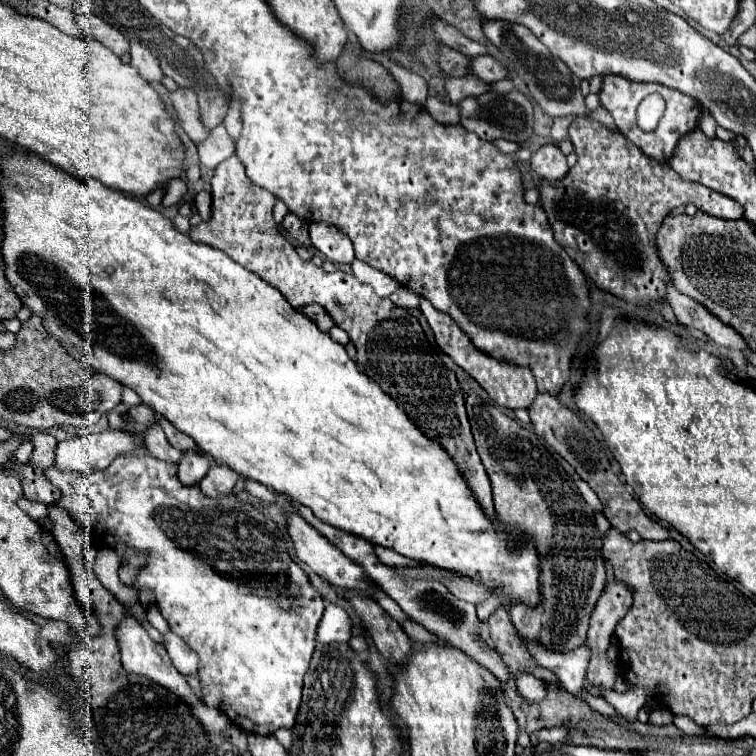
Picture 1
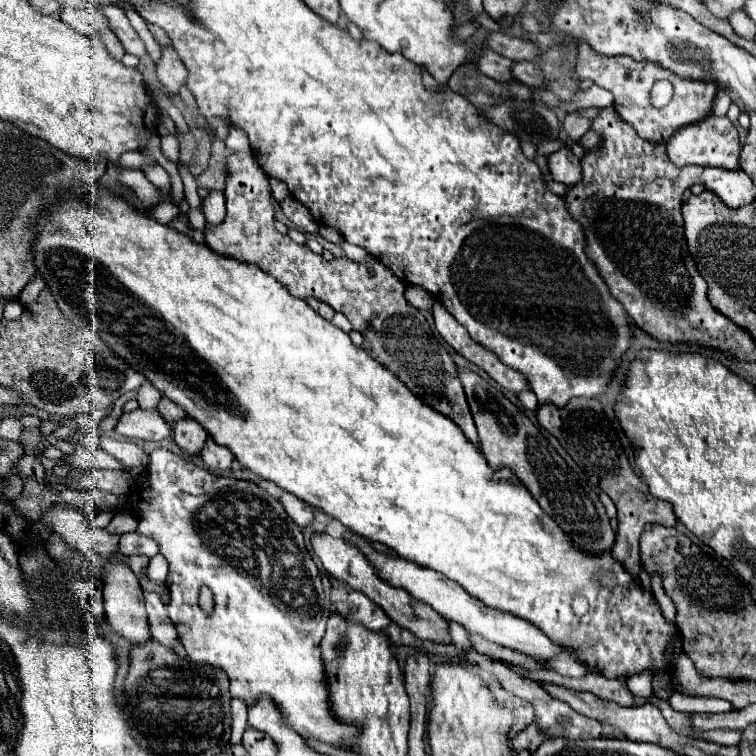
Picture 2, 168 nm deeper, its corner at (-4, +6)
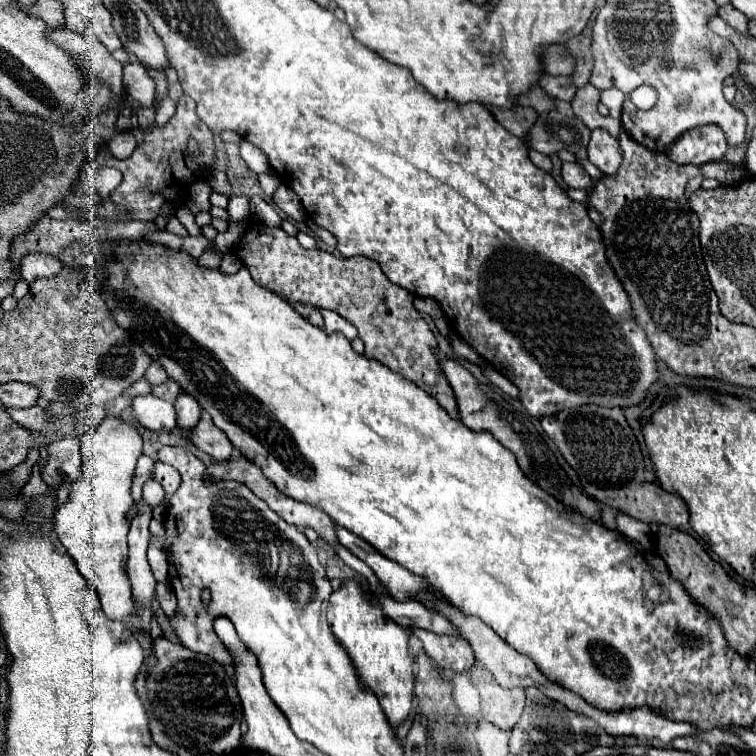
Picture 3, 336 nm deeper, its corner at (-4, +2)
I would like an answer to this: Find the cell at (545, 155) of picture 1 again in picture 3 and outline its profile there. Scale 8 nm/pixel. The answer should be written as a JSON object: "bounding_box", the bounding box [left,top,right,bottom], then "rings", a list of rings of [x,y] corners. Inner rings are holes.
{"bounding_box":[562,163,596,189],"rings":[[[564,163],[562,165],[562,177],[564,177],[564,183],[572,189],[594,189],[596,181],[584,171],[584,167],[580,163]]]}

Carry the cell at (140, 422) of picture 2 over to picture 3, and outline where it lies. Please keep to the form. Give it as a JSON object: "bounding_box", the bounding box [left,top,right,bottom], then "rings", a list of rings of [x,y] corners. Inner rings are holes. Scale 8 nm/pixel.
{"bounding_box":[132,393,176,431],"rings":[[[152,393],[144,395],[144,397],[136,397],[132,403],[132,409],[134,409],[136,423],[140,423],[148,429],[172,431],[176,427],[174,405],[154,397]]]}

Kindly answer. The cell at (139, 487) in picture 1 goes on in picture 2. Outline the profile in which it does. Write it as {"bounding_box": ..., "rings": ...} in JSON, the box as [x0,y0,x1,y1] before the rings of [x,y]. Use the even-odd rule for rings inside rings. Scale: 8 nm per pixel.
{"bounding_box":[128,449,356,745],"rings":[[[154,449],[150,453],[150,463],[146,467],[146,483],[136,483],[132,493],[130,493],[130,505],[128,511],[138,519],[138,533],[152,537],[158,547],[160,553],[166,557],[170,571],[166,577],[166,587],[172,593],[172,607],[168,607],[168,617],[172,619],[172,623],[178,629],[180,641],[188,653],[188,659],[192,663],[206,663],[206,665],[214,665],[214,669],[220,669],[226,673],[228,681],[230,681],[230,693],[236,699],[242,699],[246,707],[252,707],[260,695],[268,695],[272,697],[272,701],[276,703],[282,719],[304,739],[314,739],[314,741],[328,741],[330,745],[346,745],[356,737],[356,729],[354,727],[346,727],[346,725],[338,725],[330,711],[328,711],[328,691],[324,689],[324,667],[322,667],[322,657],[320,657],[320,639],[324,635],[324,625],[330,617],[330,599],[326,597],[326,585],[324,585],[324,577],[318,571],[316,563],[312,561],[310,553],[306,551],[304,545],[304,537],[302,537],[302,529],[298,525],[294,525],[294,521],[286,515],[284,507],[278,503],[278,499],[274,499],[270,493],[262,491],[256,483],[252,481],[240,481],[240,479],[230,479],[230,477],[222,477],[216,475],[204,467],[198,467],[194,463],[190,463],[188,459],[174,455],[166,449]],[[208,585],[214,597],[214,607],[212,613],[206,613],[200,603],[200,589]],[[308,625],[318,625],[320,629],[314,633],[306,633]]]}

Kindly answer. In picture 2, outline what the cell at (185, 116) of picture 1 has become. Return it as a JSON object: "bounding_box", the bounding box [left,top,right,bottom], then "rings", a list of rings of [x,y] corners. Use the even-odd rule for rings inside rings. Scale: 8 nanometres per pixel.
{"bounding_box":[156,47,188,99],"rings":[[[162,47],[162,61],[156,65],[156,73],[166,93],[172,99],[178,99],[178,91],[186,83],[188,69],[184,67],[184,63],[172,47]]]}

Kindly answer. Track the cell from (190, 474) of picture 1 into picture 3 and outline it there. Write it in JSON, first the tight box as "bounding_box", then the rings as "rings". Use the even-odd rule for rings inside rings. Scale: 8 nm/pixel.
{"bounding_box":[176,391,200,429],"rings":[[[180,391],[180,397],[176,399],[176,413],[178,413],[178,425],[182,429],[192,429],[200,417],[200,405],[196,399],[188,397],[188,393]]]}

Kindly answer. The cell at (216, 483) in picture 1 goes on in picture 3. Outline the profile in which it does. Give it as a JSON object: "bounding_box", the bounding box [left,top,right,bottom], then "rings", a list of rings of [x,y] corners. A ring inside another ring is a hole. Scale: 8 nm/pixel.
{"bounding_box":[190,411,234,461],"rings":[[[204,411],[200,413],[200,421],[196,423],[196,429],[190,431],[190,439],[198,449],[206,451],[216,461],[228,461],[230,453],[234,449],[226,437],[226,433],[222,429],[218,429],[212,423],[212,417],[208,417],[208,413],[204,413]]]}

